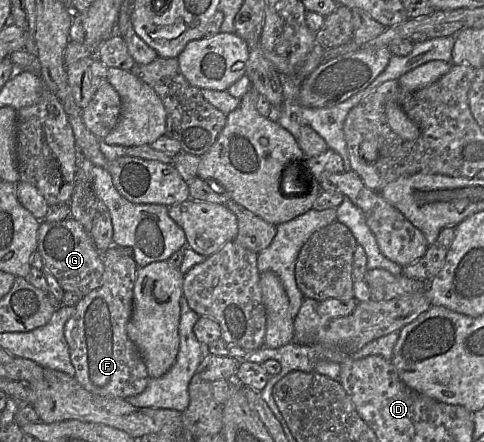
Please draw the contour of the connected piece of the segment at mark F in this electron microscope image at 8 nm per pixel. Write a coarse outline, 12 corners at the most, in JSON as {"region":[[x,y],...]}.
{"region":[[112,245],[64,336],[80,385],[126,399],[150,379],[126,331],[139,266]]}

